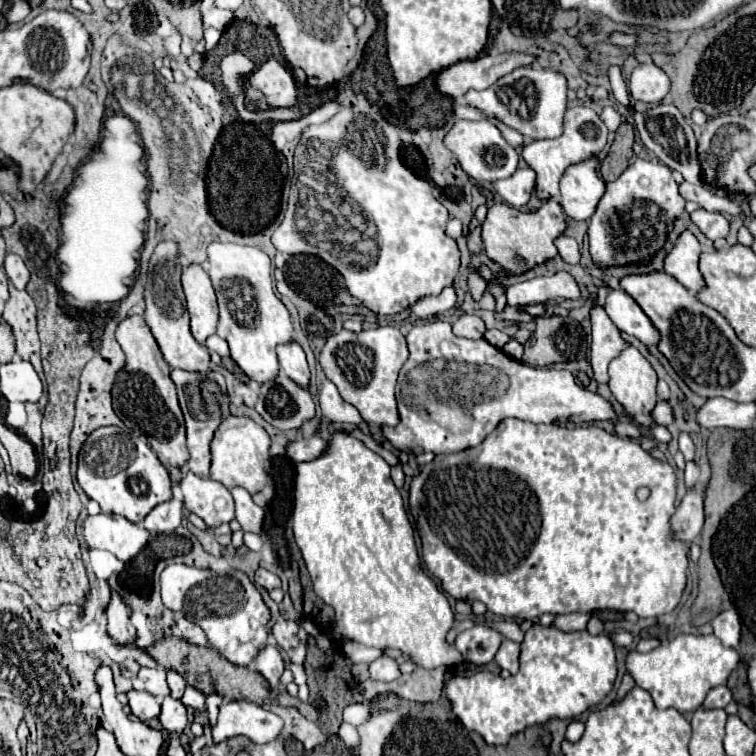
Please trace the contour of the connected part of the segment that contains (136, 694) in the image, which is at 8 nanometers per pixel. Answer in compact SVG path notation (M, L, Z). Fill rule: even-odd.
M130 691L128 693L130 709L140 721L150 721L160 715L160 701L158 697L146 693L146 691Z

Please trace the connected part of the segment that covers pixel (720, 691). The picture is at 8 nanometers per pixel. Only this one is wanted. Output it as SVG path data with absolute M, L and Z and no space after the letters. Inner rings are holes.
M720 685L720 687L714 687L714 689L706 695L702 707L704 707L704 709L724 709L730 701L732 701L730 689L728 689L726 685Z

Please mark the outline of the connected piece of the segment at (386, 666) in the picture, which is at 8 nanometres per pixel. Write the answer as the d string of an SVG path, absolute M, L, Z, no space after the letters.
M378 657L370 663L370 677L376 681L394 681L400 677L398 663L392 657Z

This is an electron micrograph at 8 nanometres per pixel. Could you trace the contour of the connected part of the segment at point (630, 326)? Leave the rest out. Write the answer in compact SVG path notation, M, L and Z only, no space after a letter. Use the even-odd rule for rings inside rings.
M622 289L610 291L604 309L620 331L636 337L648 347L660 343L660 331L656 331L654 323L648 319L648 315L640 309L640 305L626 291Z

